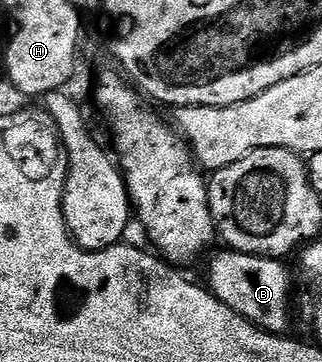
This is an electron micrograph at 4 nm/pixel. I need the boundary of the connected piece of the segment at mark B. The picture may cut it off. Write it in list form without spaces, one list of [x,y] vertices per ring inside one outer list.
[[[221,249],[209,263],[204,282],[216,299],[248,323],[254,323],[271,335],[281,335],[289,327],[291,319],[291,295],[289,299],[289,271],[282,260],[264,255],[245,255],[241,251]]]

